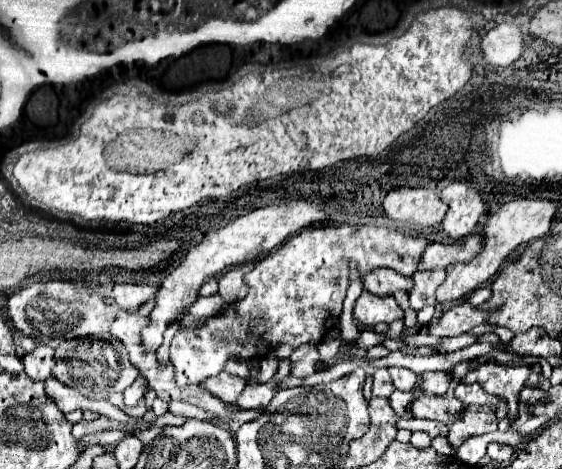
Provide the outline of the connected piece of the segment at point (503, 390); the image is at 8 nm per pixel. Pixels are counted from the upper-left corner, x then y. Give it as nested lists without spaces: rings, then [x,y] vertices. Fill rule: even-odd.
[[[491,363],[491,365],[483,365],[479,369],[468,372],[460,382],[481,383],[489,394],[505,399],[509,407],[509,417],[511,421],[515,421],[517,419],[517,393],[523,389],[523,383],[529,377],[529,373],[531,373],[529,365],[503,367],[499,363]],[[505,377],[507,377],[507,383],[505,383]]]

